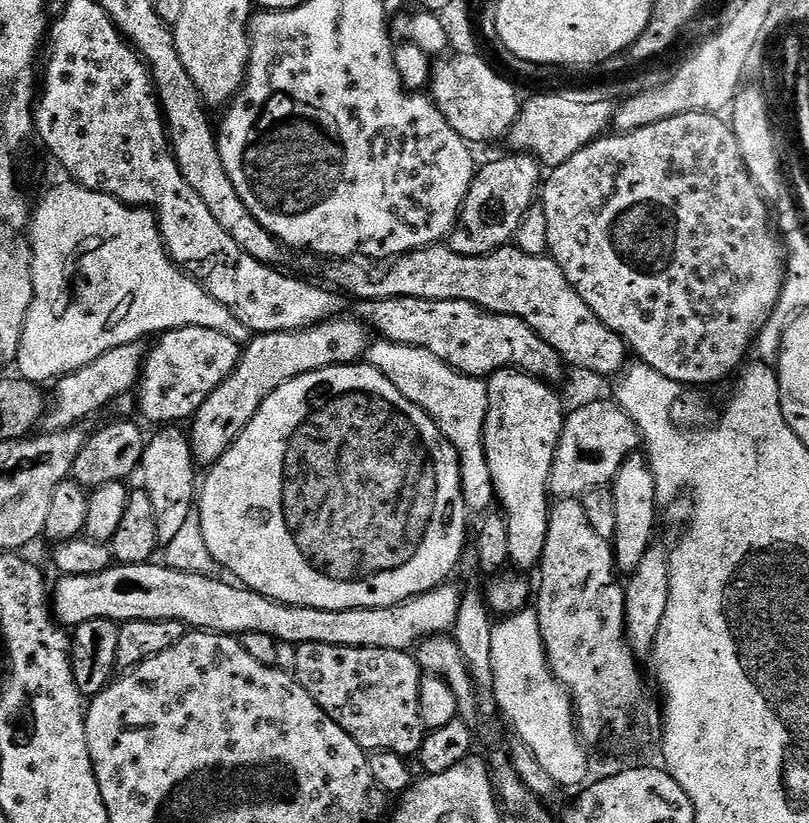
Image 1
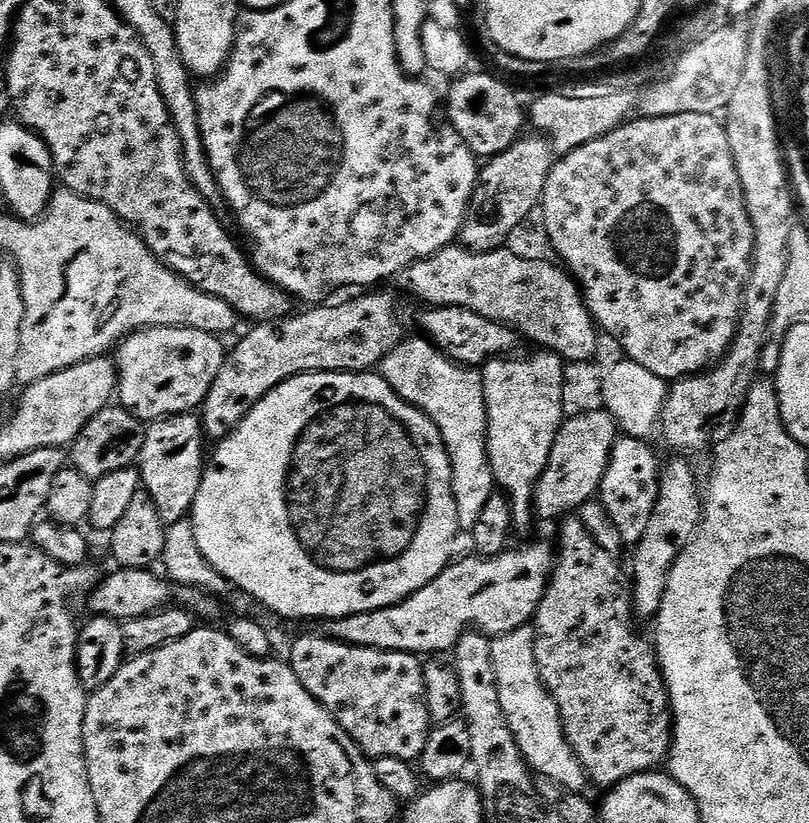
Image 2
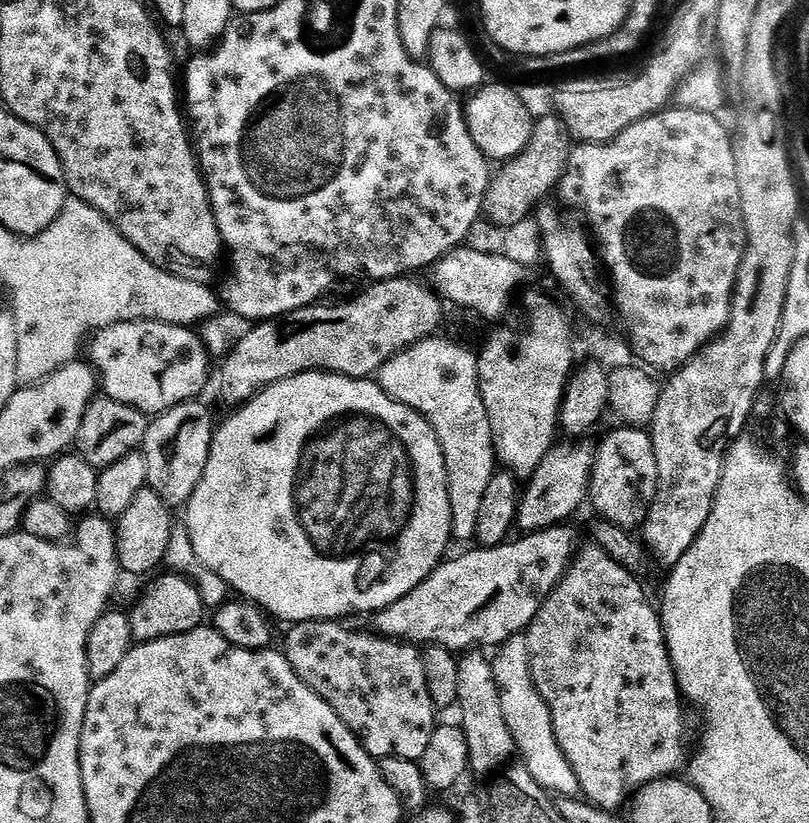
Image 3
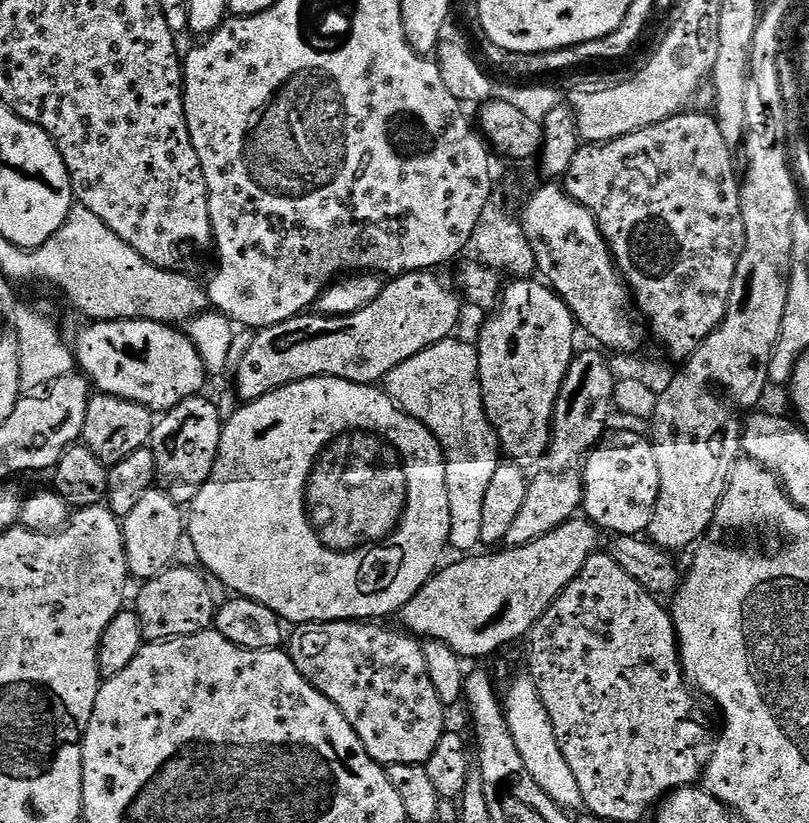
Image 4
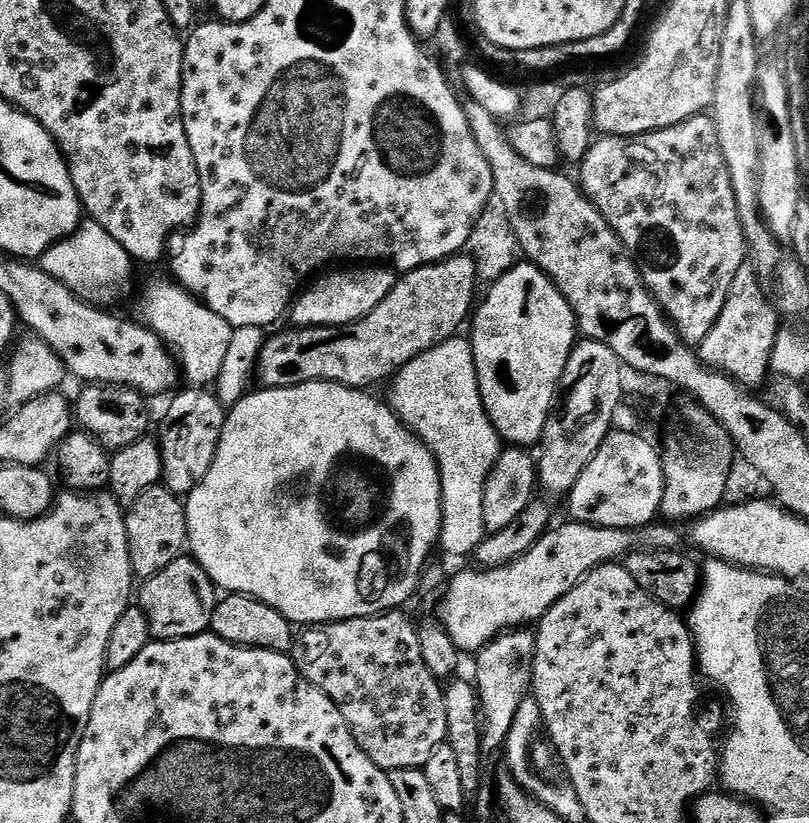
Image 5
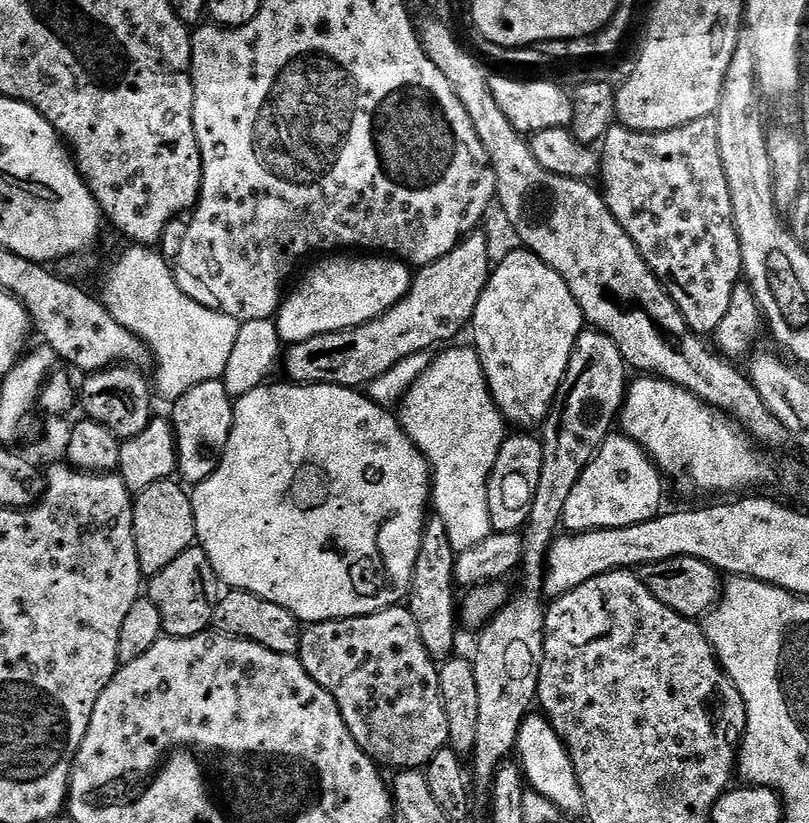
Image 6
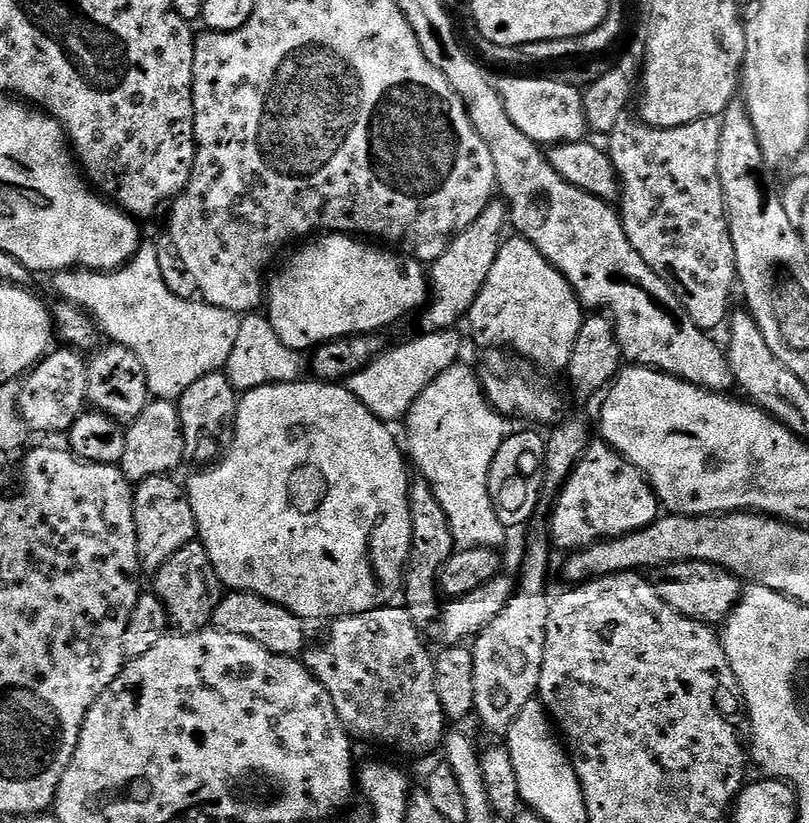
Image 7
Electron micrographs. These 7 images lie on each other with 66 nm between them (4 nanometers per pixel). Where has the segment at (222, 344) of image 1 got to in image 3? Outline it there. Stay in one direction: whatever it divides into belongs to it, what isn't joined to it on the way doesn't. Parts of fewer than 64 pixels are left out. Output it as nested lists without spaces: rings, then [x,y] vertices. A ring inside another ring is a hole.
[[[156,320],[118,323],[98,332],[93,342],[89,359],[98,371],[103,393],[144,415],[157,416],[180,404],[191,403],[201,397],[199,395],[208,384],[212,358],[207,344],[197,331],[185,325],[158,323]]]

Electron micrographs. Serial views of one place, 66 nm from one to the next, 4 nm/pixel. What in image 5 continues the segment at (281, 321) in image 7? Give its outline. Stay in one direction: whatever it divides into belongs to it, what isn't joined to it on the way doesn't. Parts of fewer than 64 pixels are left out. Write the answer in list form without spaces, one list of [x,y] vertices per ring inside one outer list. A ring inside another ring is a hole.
[[[348,266],[345,268],[348,268],[345,272],[332,270],[321,275],[297,295],[290,309],[290,320],[295,327],[334,326],[337,328],[343,324],[358,322],[366,318],[370,310],[374,310],[374,306],[378,306],[378,302],[382,302],[386,294],[390,294],[390,290],[394,290],[398,279],[397,273],[388,266]]]

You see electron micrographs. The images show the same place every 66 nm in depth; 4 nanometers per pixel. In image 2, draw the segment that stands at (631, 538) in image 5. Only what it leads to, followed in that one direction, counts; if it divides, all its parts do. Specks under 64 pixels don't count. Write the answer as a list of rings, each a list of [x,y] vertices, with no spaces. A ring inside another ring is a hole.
[[[528,544],[517,552],[512,551],[487,558],[457,559],[434,582],[410,594],[401,604],[327,621],[327,635],[344,644],[378,650],[448,654],[466,631],[475,630],[495,638],[523,628],[535,617],[548,587],[554,567],[554,548],[548,544]]]

